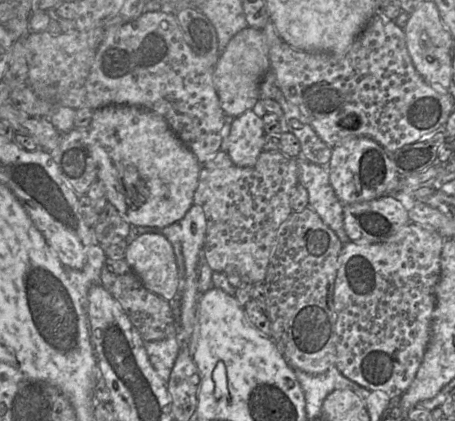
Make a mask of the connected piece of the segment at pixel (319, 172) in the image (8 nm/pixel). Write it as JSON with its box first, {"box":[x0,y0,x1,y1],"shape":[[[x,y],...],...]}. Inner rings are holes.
{"box":[294,156,350,244],"shape":[[[301,156],[294,158],[298,165],[299,183],[308,191],[309,205],[339,237],[343,244],[350,241],[344,229],[344,204],[338,199],[326,166],[319,166]]]}

